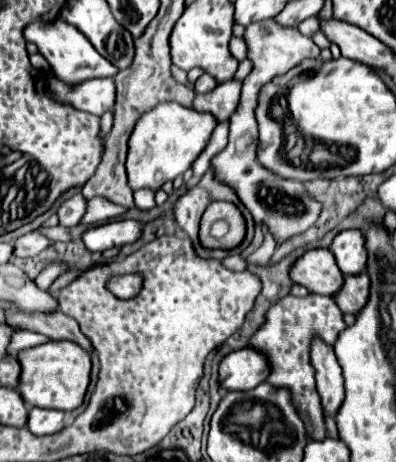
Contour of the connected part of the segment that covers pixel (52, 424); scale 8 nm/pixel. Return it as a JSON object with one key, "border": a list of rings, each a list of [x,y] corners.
{"border":[[[32,408],[30,418],[28,418],[28,428],[36,436],[44,434],[56,434],[64,428],[66,424],[66,414],[60,410],[42,410],[42,408]]]}

